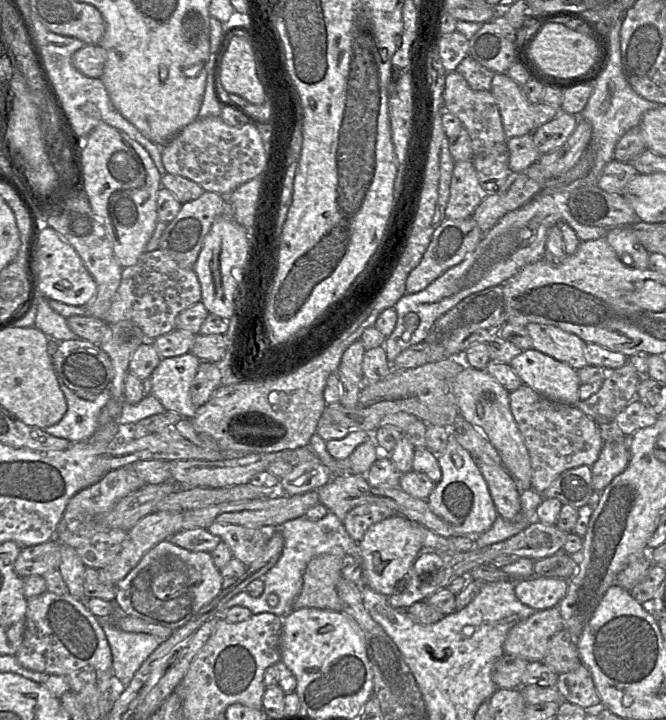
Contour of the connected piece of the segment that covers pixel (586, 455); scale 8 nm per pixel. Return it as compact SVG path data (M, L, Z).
M526 384L509 393L510 409L528 450L533 470L531 489L542 494L564 471L582 465L592 466L603 447L601 427L577 405L554 403Z

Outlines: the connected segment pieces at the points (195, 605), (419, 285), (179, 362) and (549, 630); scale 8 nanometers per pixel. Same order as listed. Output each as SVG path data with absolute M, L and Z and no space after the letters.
M166 539L149 550L138 565L116 583L114 604L126 615L176 630L218 596L222 581L209 552L191 552Z
M471 216L464 219L444 219L434 231L420 263L408 275L406 293L414 294L424 290L445 271L462 262L475 250L484 234Z
M191 352L161 359L150 377L151 394L166 410L192 419L197 408L192 403L190 388L199 365L200 360Z
M558 606L536 611L510 629L503 644L505 654L528 662L543 661L553 635L564 629Z

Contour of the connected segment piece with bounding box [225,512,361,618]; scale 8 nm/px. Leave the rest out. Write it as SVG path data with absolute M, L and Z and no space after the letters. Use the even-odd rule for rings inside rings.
M332 512L323 517L319 521L311 521L306 516L298 517L289 521L284 522L276 528L270 528L269 530L278 531L284 538L284 547L282 554L277 563L261 578L264 582L264 591L260 597L252 597L247 591L240 592L239 594L232 597L225 604L225 611L235 607L241 606L248 608L253 614L260 613L272 613L279 617L285 617L293 610L293 602L296 596L300 593L303 583L303 573L308 562L320 554L333 554L333 555L350 555L361 562L361 552L359 542L356 542L346 531L343 522Z

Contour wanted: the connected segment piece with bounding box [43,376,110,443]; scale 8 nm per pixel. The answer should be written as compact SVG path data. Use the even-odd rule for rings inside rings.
M58 376L58 385L67 401L67 412L61 421L43 429L46 433L71 443L88 441L98 428L98 417L110 399L110 386L94 401L79 398Z

